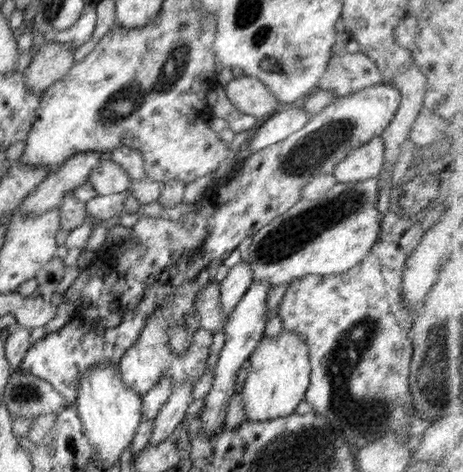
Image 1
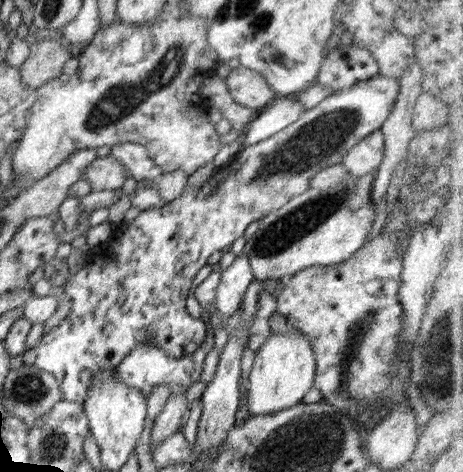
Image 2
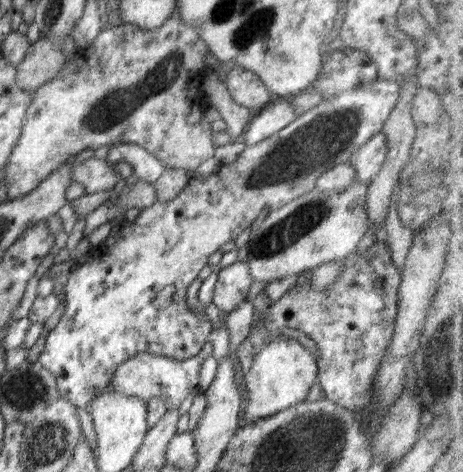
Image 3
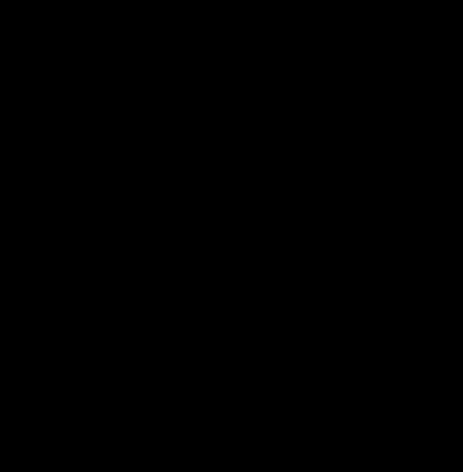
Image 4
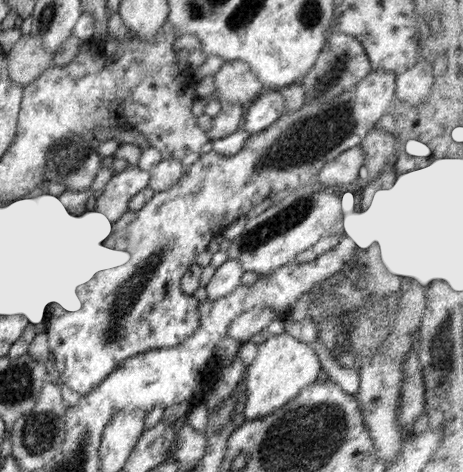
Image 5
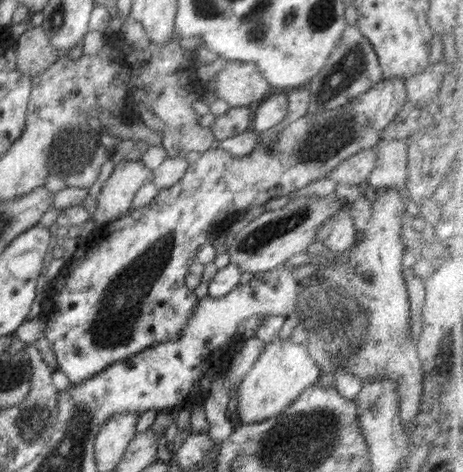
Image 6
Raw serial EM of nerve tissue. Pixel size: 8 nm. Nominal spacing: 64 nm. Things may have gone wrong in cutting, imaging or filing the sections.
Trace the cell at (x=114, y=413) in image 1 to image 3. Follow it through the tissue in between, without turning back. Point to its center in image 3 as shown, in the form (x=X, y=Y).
(x=121, y=421)

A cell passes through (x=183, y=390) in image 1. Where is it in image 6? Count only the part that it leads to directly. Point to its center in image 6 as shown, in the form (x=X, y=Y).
(x=141, y=451)

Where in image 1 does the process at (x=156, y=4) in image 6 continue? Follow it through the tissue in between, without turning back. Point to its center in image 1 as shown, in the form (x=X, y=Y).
(x=139, y=1)

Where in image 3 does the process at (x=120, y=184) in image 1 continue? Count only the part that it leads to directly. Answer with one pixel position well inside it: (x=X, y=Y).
(x=96, y=176)

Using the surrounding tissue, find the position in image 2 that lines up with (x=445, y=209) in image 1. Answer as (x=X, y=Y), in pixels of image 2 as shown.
(x=446, y=197)

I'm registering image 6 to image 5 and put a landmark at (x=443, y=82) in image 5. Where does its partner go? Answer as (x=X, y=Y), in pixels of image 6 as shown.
(x=452, y=89)

